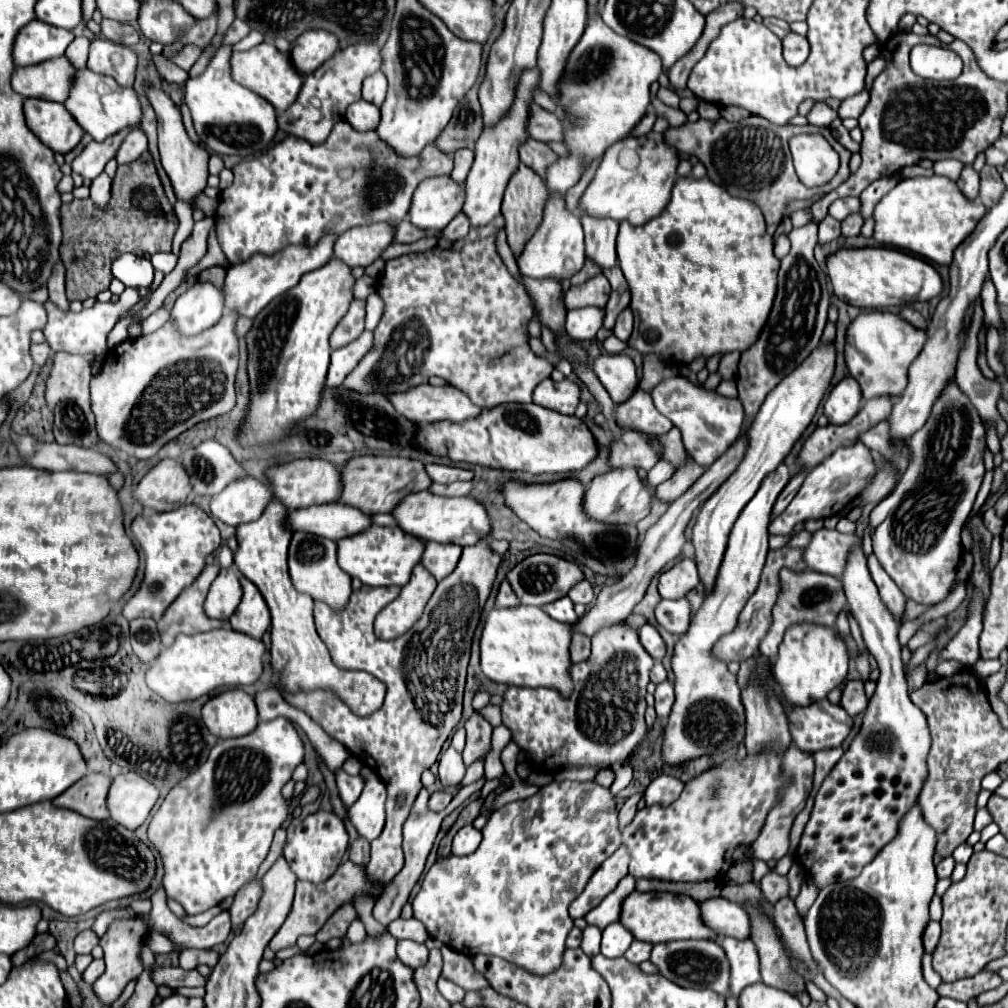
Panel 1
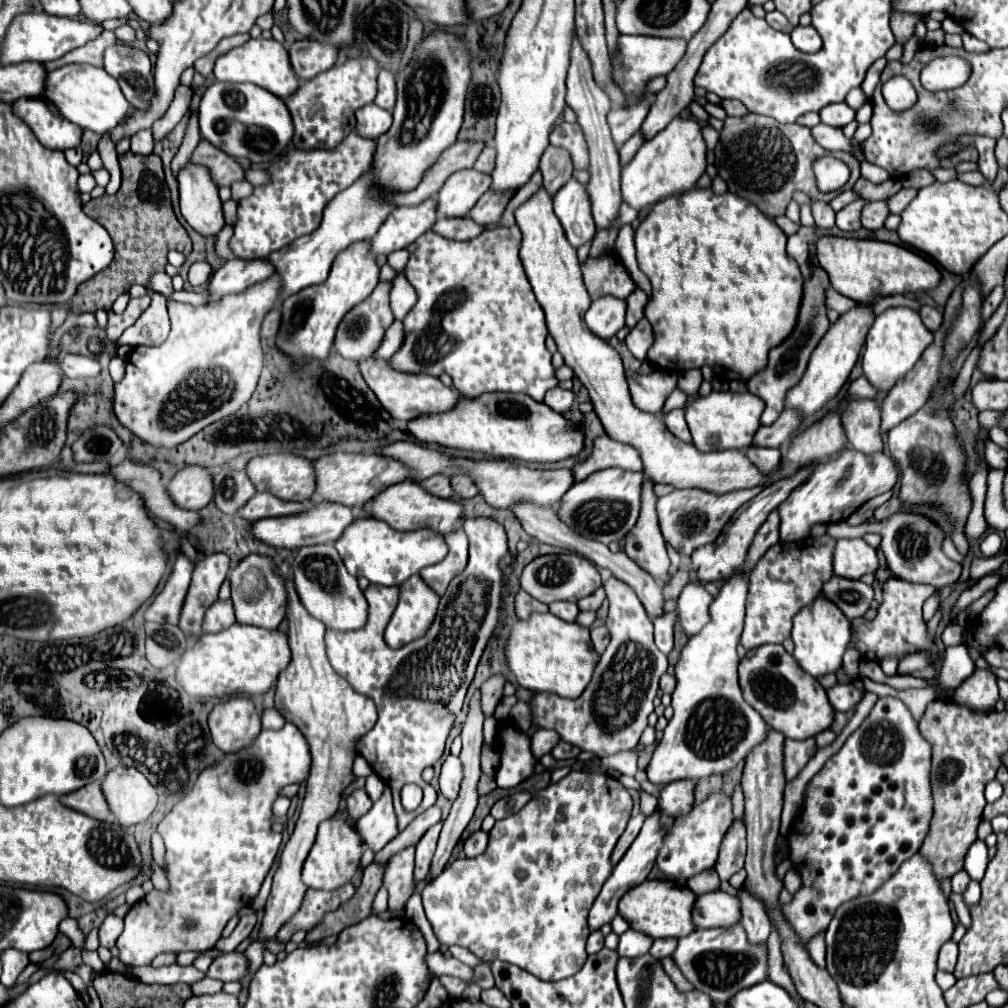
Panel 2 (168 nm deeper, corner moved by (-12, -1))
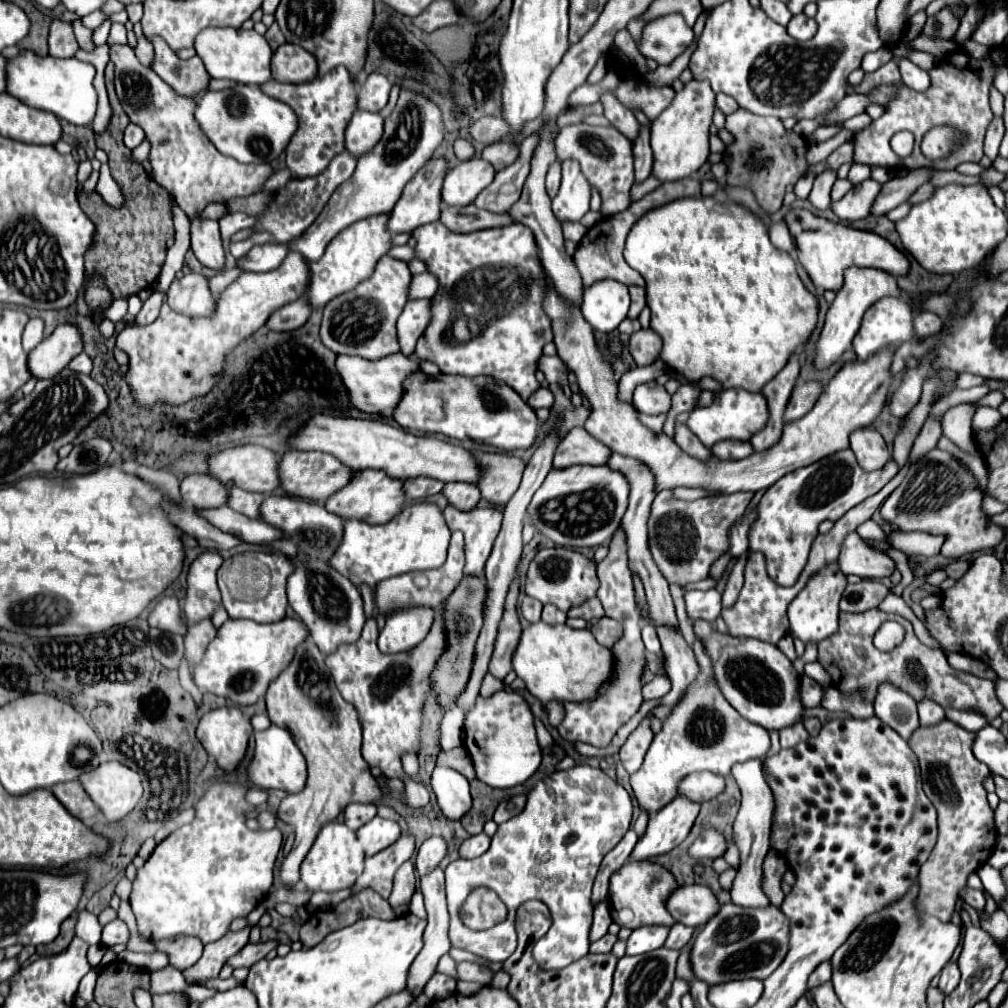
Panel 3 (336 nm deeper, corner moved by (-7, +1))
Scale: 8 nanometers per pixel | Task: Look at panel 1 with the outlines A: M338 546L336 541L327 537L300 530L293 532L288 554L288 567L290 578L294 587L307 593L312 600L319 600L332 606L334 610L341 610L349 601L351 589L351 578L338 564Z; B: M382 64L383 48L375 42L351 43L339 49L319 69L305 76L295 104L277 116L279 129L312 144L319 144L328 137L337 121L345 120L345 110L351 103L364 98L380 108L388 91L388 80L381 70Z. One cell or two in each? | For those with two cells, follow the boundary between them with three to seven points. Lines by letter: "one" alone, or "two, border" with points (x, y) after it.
A: one
B: two, border (381, 70), (370, 74), (362, 82), (361, 97)

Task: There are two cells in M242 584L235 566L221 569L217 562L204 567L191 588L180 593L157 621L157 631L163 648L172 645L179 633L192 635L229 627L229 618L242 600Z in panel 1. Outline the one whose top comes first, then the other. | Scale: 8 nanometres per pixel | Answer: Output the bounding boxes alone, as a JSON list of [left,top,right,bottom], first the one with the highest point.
[[157,562,229,648],[204,566,242,618]]

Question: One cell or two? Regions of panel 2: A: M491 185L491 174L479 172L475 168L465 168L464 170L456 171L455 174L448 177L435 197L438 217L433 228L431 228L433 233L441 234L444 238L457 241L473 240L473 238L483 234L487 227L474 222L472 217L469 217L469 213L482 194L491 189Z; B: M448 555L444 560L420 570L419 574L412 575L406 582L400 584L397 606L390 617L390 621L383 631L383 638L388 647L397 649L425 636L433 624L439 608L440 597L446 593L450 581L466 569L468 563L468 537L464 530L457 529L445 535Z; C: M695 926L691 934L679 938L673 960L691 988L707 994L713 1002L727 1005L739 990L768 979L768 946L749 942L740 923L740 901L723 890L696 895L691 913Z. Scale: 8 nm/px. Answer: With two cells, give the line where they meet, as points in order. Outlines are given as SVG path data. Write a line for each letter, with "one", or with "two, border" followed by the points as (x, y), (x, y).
A: two, border (438, 216), (453, 217), (468, 216)
B: two, border (419, 574), (419, 577), (441, 596)
C: two, border (738, 921), (730, 926), (695, 929)

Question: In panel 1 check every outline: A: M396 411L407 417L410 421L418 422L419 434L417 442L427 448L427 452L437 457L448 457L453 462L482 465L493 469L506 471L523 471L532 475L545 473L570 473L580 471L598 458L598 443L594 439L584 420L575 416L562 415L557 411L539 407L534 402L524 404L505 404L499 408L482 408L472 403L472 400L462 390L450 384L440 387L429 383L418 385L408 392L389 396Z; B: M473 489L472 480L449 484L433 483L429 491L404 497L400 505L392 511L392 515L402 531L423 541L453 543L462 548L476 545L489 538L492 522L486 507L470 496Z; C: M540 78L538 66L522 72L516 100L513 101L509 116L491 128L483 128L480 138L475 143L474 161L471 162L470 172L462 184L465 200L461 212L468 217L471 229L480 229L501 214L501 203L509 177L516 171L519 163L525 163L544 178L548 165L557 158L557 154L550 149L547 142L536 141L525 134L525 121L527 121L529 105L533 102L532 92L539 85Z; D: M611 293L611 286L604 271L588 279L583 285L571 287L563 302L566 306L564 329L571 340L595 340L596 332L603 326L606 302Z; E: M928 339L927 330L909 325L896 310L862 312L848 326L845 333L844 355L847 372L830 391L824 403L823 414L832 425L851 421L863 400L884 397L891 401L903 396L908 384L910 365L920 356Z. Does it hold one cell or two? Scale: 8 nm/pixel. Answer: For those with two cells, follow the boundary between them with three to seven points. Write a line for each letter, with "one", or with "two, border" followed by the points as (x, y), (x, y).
A: two, border (483, 408), (480, 414), (473, 419), (460, 422), (439, 420), (436, 423), (419, 426)
B: two, border (429, 491), (443, 496), (469, 496)
C: two, border (528, 137), (525, 137), (517, 148), (518, 158), (521, 162)
D: two, border (602, 309), (588, 306), (567, 311)
E: two, border (849, 373), (859, 387), (862, 400)

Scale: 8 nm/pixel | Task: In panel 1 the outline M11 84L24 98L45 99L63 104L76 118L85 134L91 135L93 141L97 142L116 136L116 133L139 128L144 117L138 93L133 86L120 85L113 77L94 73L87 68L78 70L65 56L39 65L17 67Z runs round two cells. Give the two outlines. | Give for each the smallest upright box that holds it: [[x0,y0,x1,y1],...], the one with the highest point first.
[[11,56,79,104],[63,68,144,142]]

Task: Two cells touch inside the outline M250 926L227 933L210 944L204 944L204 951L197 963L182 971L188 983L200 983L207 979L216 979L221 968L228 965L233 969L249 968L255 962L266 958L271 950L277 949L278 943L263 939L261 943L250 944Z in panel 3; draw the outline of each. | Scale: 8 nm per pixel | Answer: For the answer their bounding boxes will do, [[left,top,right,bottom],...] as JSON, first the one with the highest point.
[[182,926,250,983],[226,939,278,969]]

